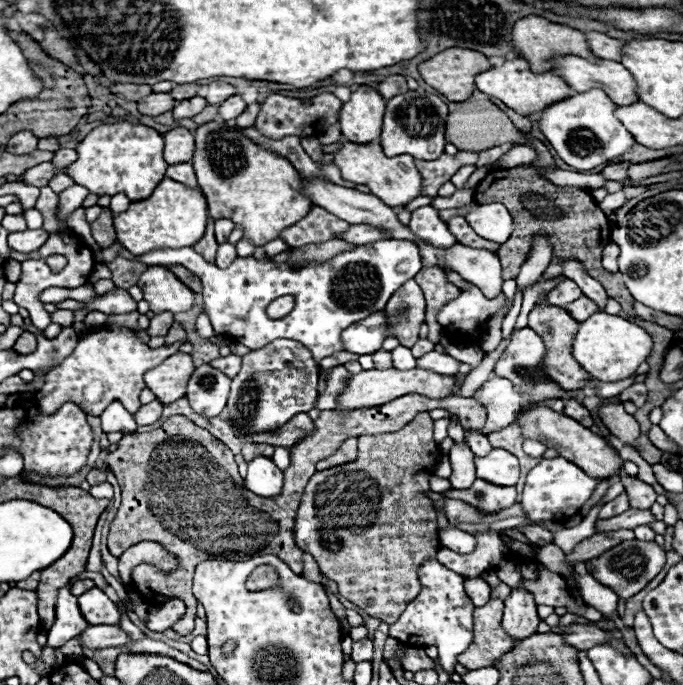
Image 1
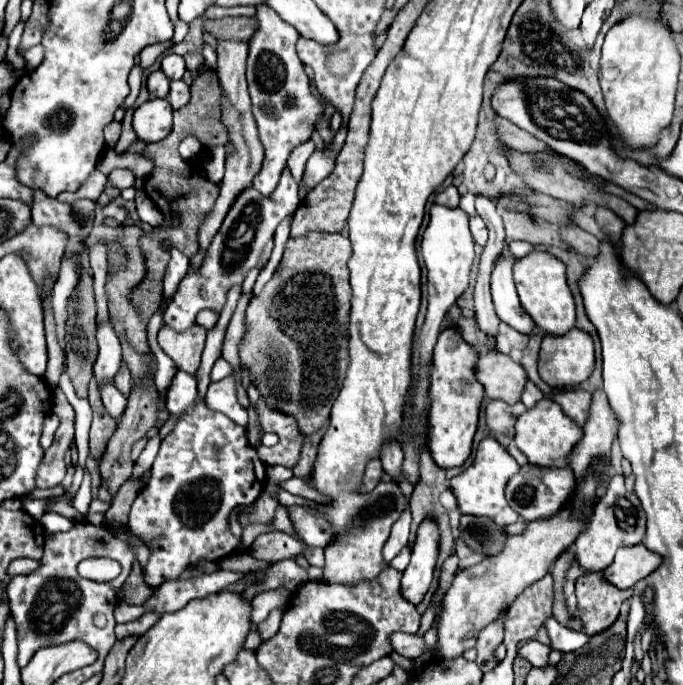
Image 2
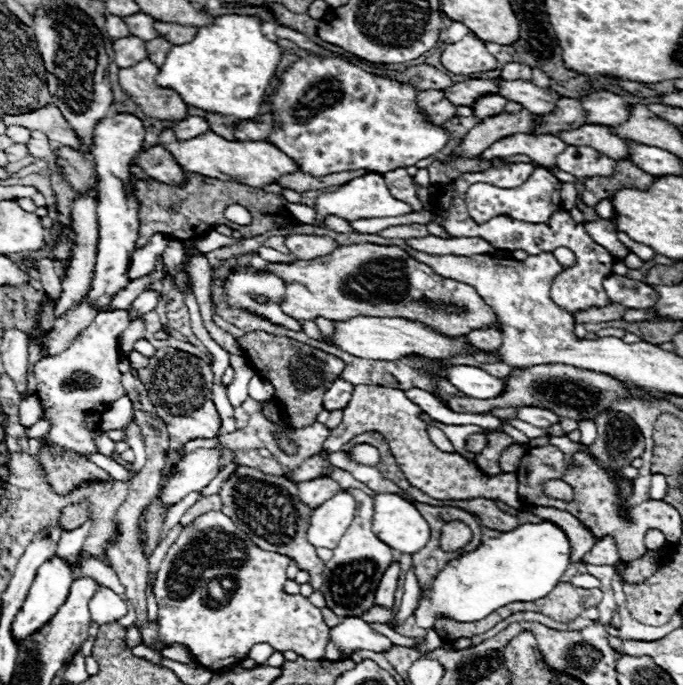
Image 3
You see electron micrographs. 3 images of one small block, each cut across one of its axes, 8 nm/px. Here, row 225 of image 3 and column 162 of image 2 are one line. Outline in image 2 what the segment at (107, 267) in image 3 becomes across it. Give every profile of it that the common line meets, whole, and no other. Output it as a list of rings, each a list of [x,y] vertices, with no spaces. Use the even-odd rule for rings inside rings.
[[[150,98],[136,108],[134,132],[142,142],[160,142],[172,130],[172,106],[168,98]]]

